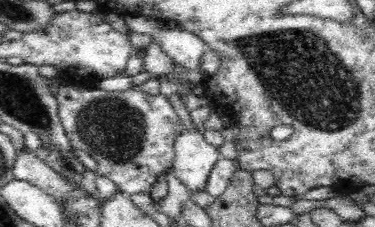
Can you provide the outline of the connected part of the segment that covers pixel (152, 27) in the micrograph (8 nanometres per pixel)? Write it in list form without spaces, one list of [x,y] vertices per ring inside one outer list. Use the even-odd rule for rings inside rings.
[[[133,16],[133,20],[125,20],[125,23],[131,31],[152,36],[165,54],[180,66],[183,66],[188,70],[201,71],[200,59],[205,52],[208,52],[210,49],[205,45],[205,42],[203,42],[201,38],[195,36],[195,34],[191,34],[183,29],[164,29],[159,26],[158,20],[141,20],[141,16]]]

